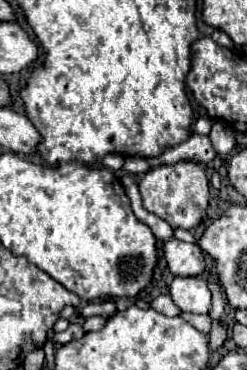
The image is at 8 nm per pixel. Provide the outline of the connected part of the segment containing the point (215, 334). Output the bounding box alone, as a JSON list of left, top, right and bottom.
[210,320,226,350]

